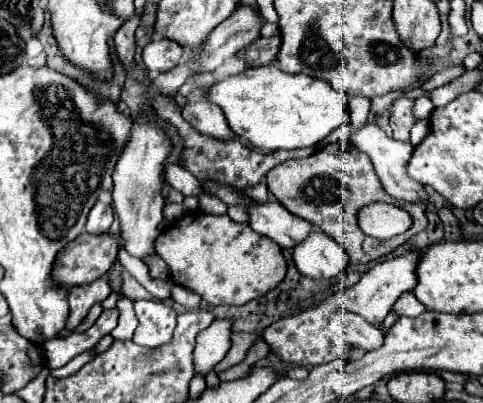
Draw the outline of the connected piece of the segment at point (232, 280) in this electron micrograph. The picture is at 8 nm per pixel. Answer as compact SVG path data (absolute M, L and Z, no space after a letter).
M193 212L179 222L167 226L157 238L157 254L169 266L171 280L183 288L197 292L209 306L243 306L253 298L265 296L273 290L287 274L287 262L281 254L281 246L273 240L249 230L249 224L237 224L229 216Z

